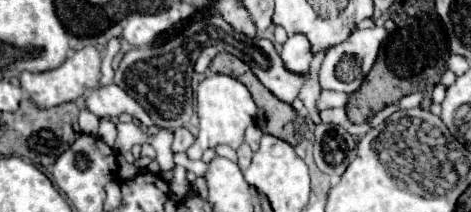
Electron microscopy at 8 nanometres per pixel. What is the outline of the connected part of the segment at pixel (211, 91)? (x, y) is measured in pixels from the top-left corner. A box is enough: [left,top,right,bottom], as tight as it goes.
[186,74,256,160]

